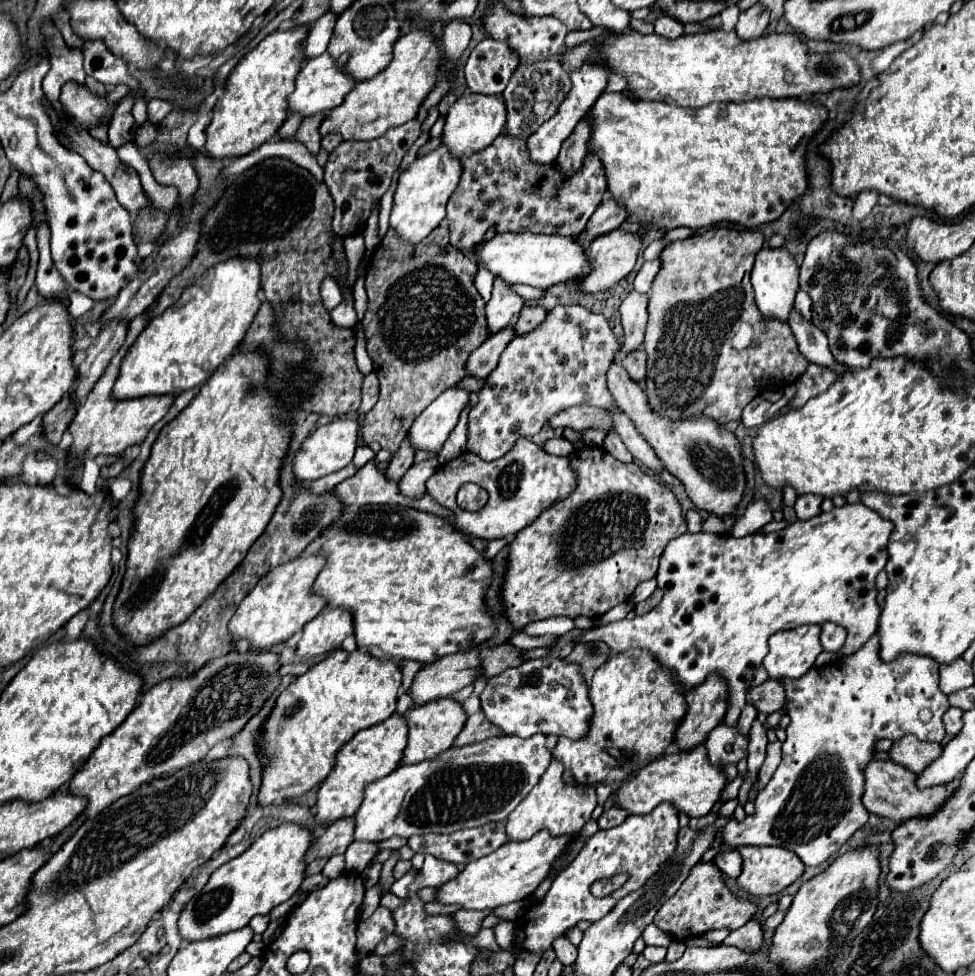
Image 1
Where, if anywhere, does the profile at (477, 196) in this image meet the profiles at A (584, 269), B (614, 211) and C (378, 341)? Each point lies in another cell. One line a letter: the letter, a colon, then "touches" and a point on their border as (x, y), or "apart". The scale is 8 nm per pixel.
A: touches (537, 233)
B: touches (592, 214)
C: touches (458, 250)

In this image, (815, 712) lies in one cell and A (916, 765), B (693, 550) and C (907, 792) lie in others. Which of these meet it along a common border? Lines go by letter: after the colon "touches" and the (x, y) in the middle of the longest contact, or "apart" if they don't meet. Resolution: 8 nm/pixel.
A: touches (918, 738)
B: touches (783, 630)
C: touches (864, 787)

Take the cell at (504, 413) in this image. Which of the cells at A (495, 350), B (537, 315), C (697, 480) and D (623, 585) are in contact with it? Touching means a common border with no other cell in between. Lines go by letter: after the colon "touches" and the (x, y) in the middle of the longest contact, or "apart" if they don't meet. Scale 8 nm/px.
A: touches (500, 356)
B: touches (534, 329)
C: touches (630, 421)
D: touches (645, 468)

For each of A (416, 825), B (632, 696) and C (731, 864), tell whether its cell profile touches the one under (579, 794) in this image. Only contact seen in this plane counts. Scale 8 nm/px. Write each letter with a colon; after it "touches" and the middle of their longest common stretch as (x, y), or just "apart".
A: touches (530, 789)
B: touches (563, 774)
C: apart

